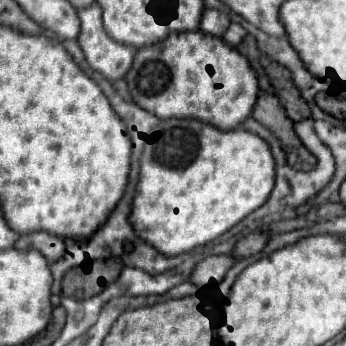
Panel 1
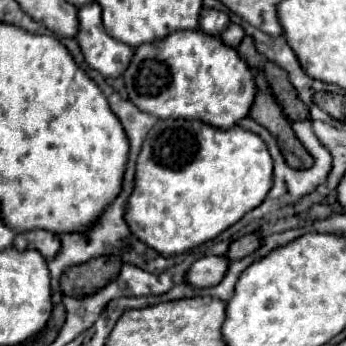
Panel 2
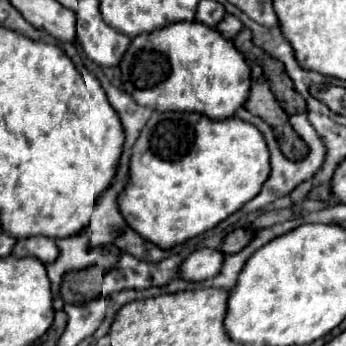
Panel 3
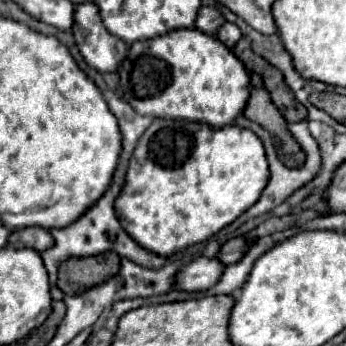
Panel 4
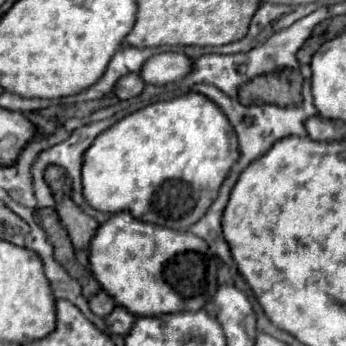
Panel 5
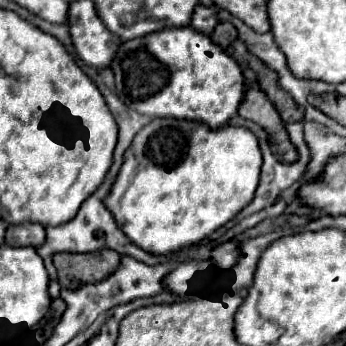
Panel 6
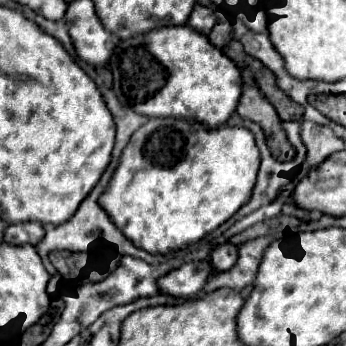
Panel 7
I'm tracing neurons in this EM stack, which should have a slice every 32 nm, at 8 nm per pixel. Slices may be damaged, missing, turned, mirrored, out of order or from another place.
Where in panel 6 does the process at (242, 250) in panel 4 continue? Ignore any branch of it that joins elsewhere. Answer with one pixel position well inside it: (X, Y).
(226, 255)

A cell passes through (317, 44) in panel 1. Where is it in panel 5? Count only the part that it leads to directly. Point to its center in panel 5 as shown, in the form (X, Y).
(2, 287)

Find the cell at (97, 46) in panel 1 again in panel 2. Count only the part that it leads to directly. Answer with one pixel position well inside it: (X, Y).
(103, 54)

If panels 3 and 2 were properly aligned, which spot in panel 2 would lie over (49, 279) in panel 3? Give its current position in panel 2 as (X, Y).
(48, 271)

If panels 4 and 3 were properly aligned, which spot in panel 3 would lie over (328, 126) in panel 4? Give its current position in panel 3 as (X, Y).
(327, 118)

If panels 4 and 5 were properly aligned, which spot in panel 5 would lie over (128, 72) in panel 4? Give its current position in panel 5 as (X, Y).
(204, 279)

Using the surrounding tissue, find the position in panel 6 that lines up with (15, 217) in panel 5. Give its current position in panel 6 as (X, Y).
(324, 109)

